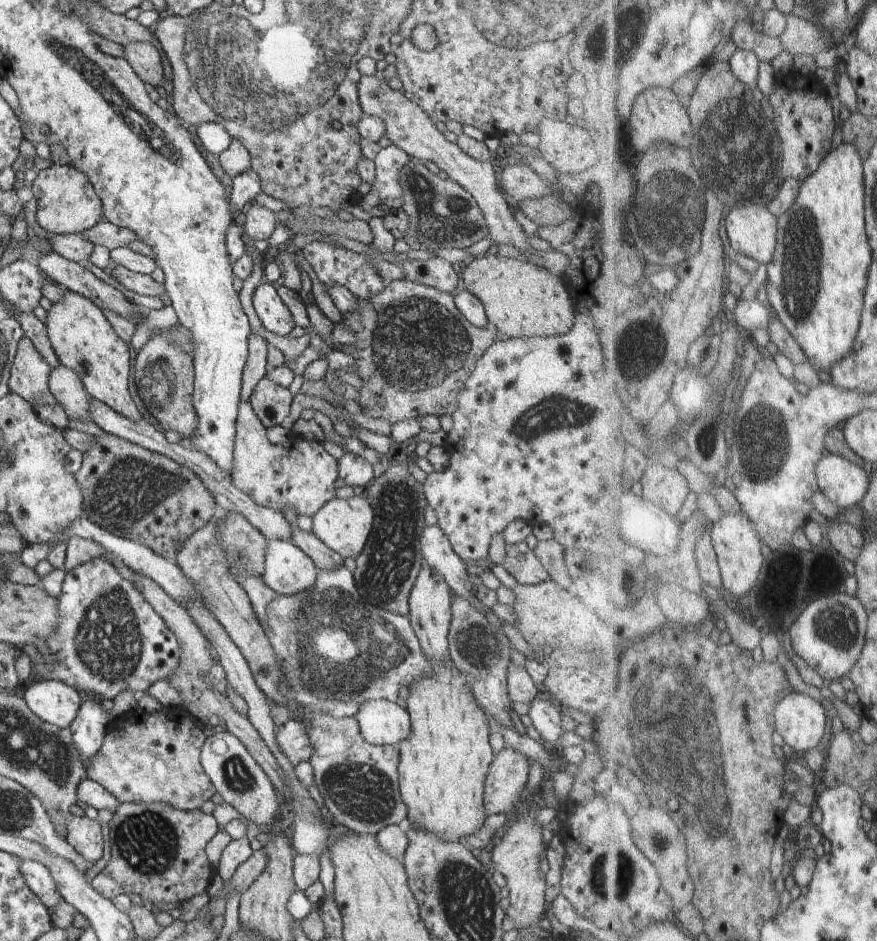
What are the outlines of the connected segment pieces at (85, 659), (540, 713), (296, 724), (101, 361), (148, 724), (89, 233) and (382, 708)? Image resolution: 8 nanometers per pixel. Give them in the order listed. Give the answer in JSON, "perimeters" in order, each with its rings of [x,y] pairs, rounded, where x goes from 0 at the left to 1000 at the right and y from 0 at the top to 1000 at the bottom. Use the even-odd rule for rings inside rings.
{"perimeters":[[[[109,593],[78,607],[65,637],[68,659],[52,681],[57,696],[42,694],[35,701],[36,718],[73,725],[95,741],[130,744],[141,733],[166,736],[173,727],[201,716],[208,695],[201,674],[123,595]]],[[[610,742],[602,753],[602,761],[607,765],[607,770],[616,779],[618,785],[626,791],[628,796],[640,799],[642,797],[637,786],[643,778],[640,772],[641,759],[642,753],[631,743],[613,744]]],[[[328,766],[318,772],[315,778],[315,789],[335,815],[342,809],[352,809],[358,799],[356,789],[349,778],[349,769],[344,766]]],[[[73,308],[68,321],[59,323],[52,340],[52,353],[68,388],[84,393],[104,423],[128,434],[141,444],[157,448],[163,442],[146,416],[148,395],[147,368],[140,363],[130,349],[100,317],[83,309]]],[[[185,757],[162,759],[141,764],[137,774],[123,776],[119,790],[112,801],[103,806],[100,810],[99,827],[112,831],[124,844],[128,844],[137,853],[171,854],[182,852],[201,859],[201,861],[221,862],[228,861],[230,855],[239,850],[247,842],[239,827],[235,824],[229,812],[229,797],[236,785],[237,778],[221,769],[220,761],[205,759],[201,761]],[[210,769],[217,769],[217,776],[210,774]]],[[[120,234],[92,249],[98,255],[103,255],[106,261],[120,261],[125,267],[130,264],[145,262],[153,255],[157,255],[155,247],[146,244],[146,242],[131,240]]],[[[422,743],[420,746],[415,746],[415,750],[410,750],[410,756],[404,762],[408,765],[413,783],[424,792],[454,793],[470,778],[469,765],[464,755],[460,755],[452,747]]]]}

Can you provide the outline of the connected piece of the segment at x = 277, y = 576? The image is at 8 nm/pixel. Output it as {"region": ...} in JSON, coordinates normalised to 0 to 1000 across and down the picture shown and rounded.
{"region":[[[304,574],[302,595],[300,617],[317,632],[347,629],[363,614],[356,593],[332,575]]]}

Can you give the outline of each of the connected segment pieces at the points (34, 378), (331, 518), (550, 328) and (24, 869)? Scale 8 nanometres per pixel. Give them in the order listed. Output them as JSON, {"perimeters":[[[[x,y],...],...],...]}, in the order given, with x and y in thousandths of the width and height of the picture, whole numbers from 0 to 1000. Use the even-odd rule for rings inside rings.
{"perimeters":[[[[26,358],[11,393],[9,412],[13,418],[21,419],[38,434],[44,430],[62,431],[64,423],[56,414],[58,391],[41,373],[39,366]]],[[[412,522],[395,531],[379,529],[356,546],[355,566],[375,583],[388,589],[391,594],[396,592],[406,594],[417,580],[422,565],[424,565],[424,538]]],[[[561,266],[537,274],[531,285],[523,292],[529,296],[531,308],[550,321],[559,344],[563,345],[568,353],[576,355],[580,360],[629,358],[645,355],[655,346],[656,322],[645,301],[639,300],[642,295],[632,293],[617,283],[604,281],[595,272],[579,274],[579,272],[572,272],[572,270]]],[[[25,913],[23,927],[25,927],[32,944],[46,954],[50,963],[57,967],[58,973],[62,974],[62,963],[66,963],[72,954],[52,920],[46,918],[46,916]]]]}

